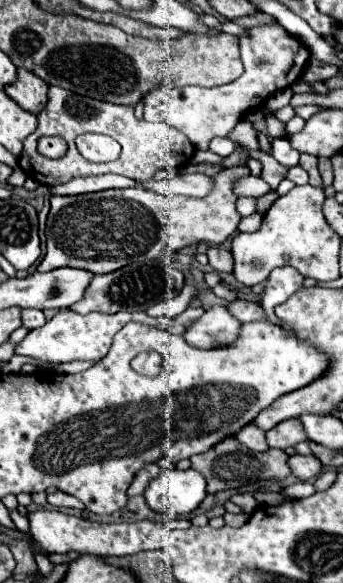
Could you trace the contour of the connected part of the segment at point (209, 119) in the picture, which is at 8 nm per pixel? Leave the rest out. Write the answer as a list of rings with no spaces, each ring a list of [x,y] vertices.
[[[280,24],[261,25],[243,31],[239,35],[239,47],[245,73],[237,81],[209,89],[195,85],[179,89],[157,87],[143,97],[145,119],[153,123],[163,121],[185,133],[197,149],[207,149],[213,137],[225,137],[247,111],[263,107],[275,91],[287,89],[299,81],[303,67],[309,61],[309,49]]]

